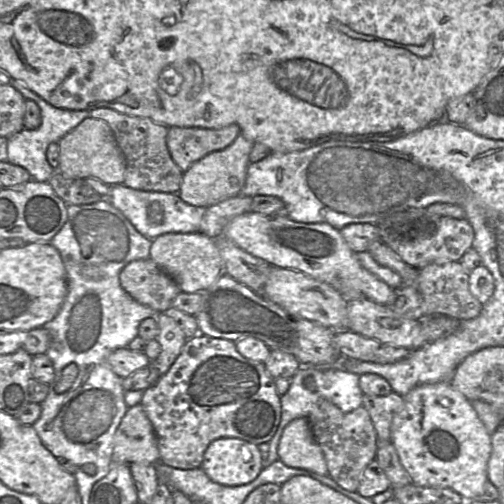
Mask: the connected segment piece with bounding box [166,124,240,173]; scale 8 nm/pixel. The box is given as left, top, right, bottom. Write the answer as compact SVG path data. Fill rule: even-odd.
M237 124L221 129L170 127L166 143L172 160L184 173L193 163L209 153L228 147L239 134Z

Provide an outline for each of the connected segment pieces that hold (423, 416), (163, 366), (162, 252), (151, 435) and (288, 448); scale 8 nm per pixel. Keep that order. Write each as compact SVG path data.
M450 381L416 386L403 396L403 401L392 422L391 442L412 483L423 487L450 488L464 500L480 499L489 480L492 435L472 402Z
M157 313L156 320L159 327L156 340L160 344L160 353L148 365L153 383L170 369L187 340L177 324L165 314Z
M199 232L167 233L152 240L150 259L168 273L182 292L202 293L223 273L223 261L216 239Z
M142 405L128 407L114 434L112 462L156 464L157 438Z
M306 417L296 418L284 428L277 454L278 460L288 467L328 475L324 454L312 435Z

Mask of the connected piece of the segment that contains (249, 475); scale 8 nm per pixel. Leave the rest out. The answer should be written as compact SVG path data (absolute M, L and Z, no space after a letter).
M218 438L205 450L201 469L215 483L241 486L261 472L261 455L255 444L238 438Z

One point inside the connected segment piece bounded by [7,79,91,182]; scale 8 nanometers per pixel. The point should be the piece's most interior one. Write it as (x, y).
(27, 148)

